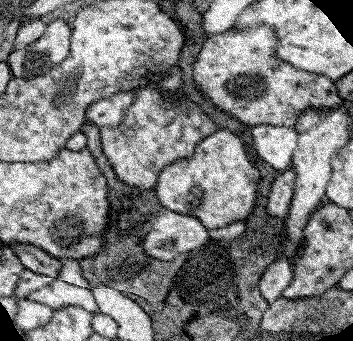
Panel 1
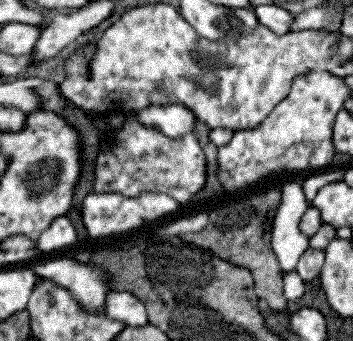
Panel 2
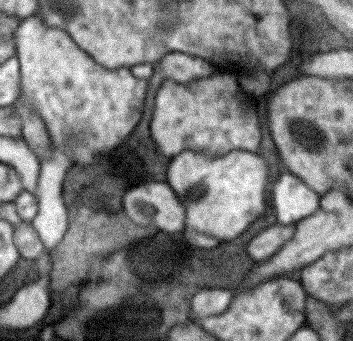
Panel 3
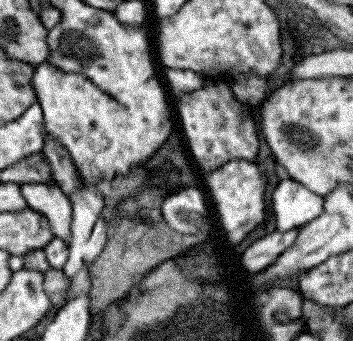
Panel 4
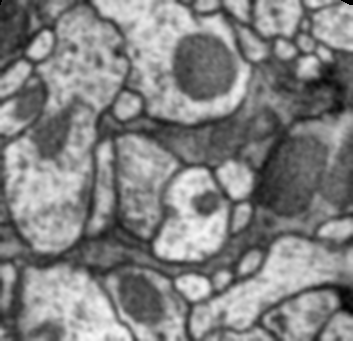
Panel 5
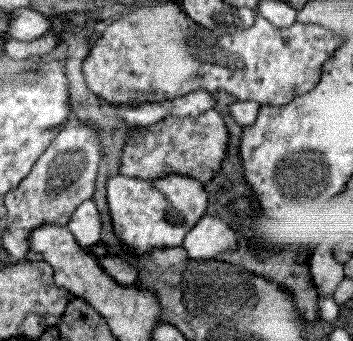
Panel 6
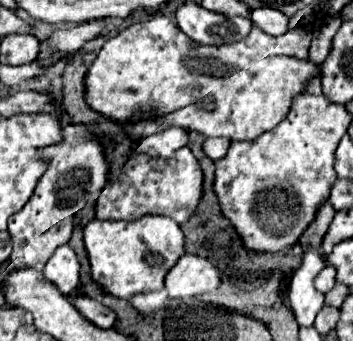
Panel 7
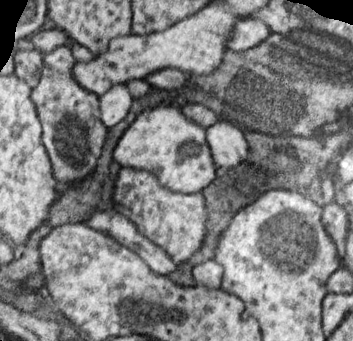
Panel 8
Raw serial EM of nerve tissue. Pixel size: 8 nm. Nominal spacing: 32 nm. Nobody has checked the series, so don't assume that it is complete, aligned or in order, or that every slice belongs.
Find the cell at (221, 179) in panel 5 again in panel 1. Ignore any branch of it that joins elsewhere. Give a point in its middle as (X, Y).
(170, 236)

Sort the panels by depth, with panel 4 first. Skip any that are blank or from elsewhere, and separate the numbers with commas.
4, 3, 1, 2, 7, 6, 8, 5

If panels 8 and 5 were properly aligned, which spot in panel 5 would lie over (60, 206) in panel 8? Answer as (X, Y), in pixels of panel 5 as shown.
(81, 262)

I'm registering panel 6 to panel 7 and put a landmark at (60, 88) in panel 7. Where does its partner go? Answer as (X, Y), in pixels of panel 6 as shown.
(63, 67)

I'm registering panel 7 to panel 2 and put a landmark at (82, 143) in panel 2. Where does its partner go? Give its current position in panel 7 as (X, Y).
(113, 149)

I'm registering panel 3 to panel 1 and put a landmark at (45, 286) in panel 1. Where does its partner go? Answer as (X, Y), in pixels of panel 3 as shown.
(7, 136)

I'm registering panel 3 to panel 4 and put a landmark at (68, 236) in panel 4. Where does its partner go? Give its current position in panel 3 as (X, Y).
(36, 191)

